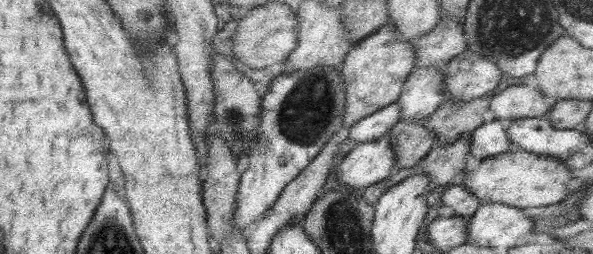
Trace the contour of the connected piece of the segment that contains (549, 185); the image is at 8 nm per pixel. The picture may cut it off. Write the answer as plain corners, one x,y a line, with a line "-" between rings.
509,149
495,157
484,159
476,169
464,171
460,185
478,198
481,204
502,204
520,209
544,207
562,201
568,195
566,183
572,181
573,171
554,158
536,156
517,149

